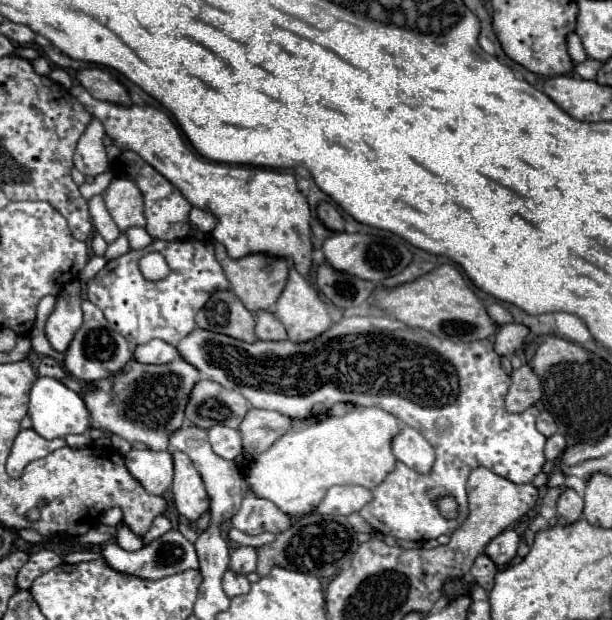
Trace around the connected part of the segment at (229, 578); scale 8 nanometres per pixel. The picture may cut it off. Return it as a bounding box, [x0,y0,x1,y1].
[224,570,250,598]

